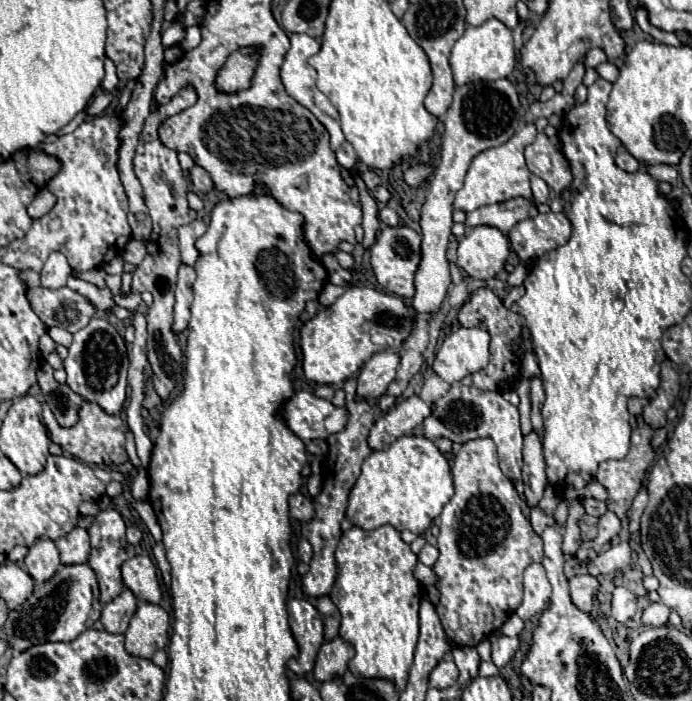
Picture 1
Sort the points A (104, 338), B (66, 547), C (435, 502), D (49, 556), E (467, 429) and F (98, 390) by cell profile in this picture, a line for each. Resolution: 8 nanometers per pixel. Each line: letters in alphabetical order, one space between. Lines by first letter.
A F
B
C
D
E

